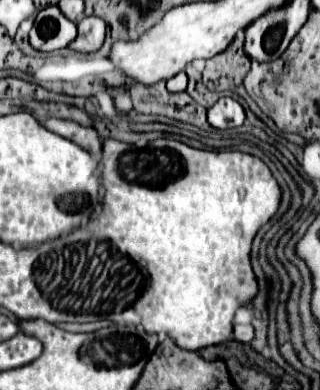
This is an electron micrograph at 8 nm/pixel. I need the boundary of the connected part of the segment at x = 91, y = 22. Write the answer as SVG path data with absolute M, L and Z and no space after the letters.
M84 17L78 23L78 37L70 43L72 49L80 53L98 51L106 33L106 23L100 17Z

